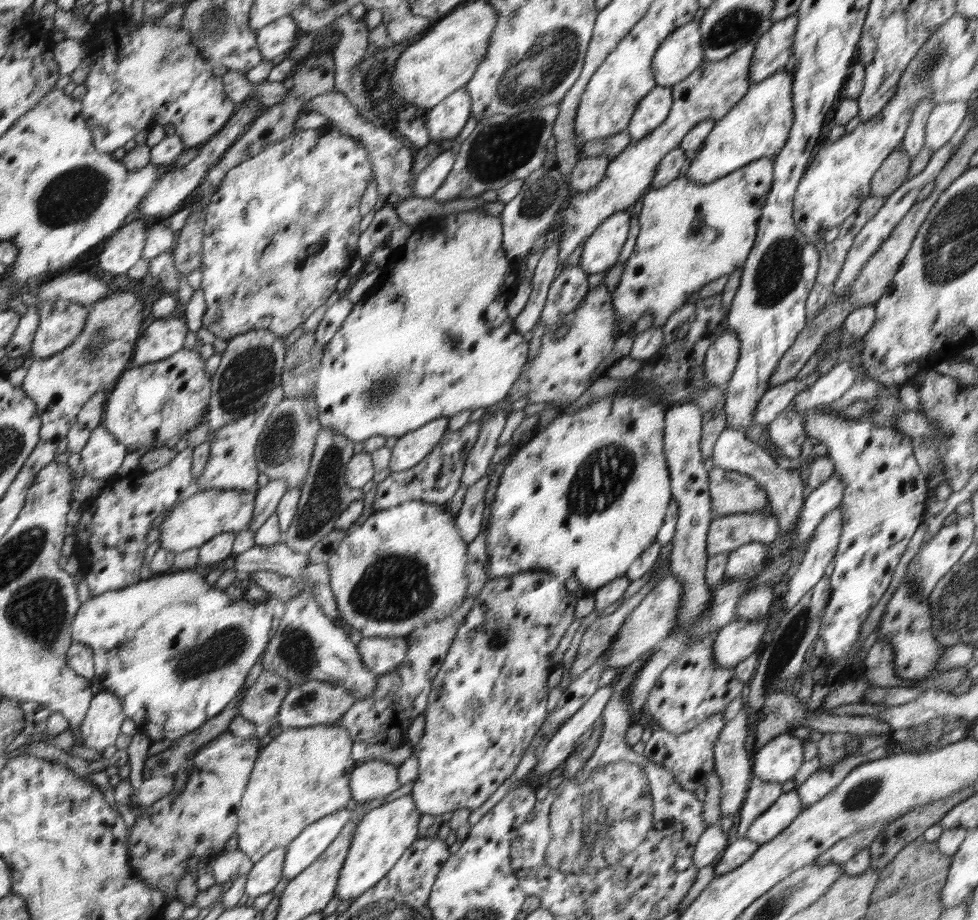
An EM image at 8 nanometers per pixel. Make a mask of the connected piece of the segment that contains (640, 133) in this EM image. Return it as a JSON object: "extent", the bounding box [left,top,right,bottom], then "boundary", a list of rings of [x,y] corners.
{"extent":[626,84,673,143],"boundary":[[[657,84],[639,103],[631,119],[630,126],[626,128],[632,143],[642,140],[655,128],[658,128],[670,112],[673,103],[671,87],[663,87]]]}

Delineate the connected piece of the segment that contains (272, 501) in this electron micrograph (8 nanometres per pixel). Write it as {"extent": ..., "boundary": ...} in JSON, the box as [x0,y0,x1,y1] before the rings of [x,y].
{"extent":[250,478,287,535],"boundary":[[[283,478],[270,480],[267,485],[257,489],[258,496],[254,510],[254,522],[250,526],[250,530],[255,535],[259,531],[260,526],[268,520],[268,517],[274,514],[274,511],[279,506],[280,499],[283,498],[287,491],[287,480]]]}

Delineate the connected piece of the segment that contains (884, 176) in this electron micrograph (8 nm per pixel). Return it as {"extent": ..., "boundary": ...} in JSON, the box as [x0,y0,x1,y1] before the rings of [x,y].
{"extent":[871,149,910,198],"boundary":[[[903,149],[894,150],[892,156],[888,155],[888,164],[876,172],[876,180],[872,180],[871,195],[889,198],[895,191],[902,187],[902,182],[908,176],[910,155]]]}

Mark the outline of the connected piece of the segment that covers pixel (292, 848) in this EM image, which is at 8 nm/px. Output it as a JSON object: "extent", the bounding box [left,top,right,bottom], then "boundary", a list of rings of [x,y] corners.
{"extent":[283,808,353,880],"boundary":[[[344,808],[318,819],[302,831],[286,847],[283,877],[292,880],[308,868],[330,846],[353,815],[351,808]]]}

